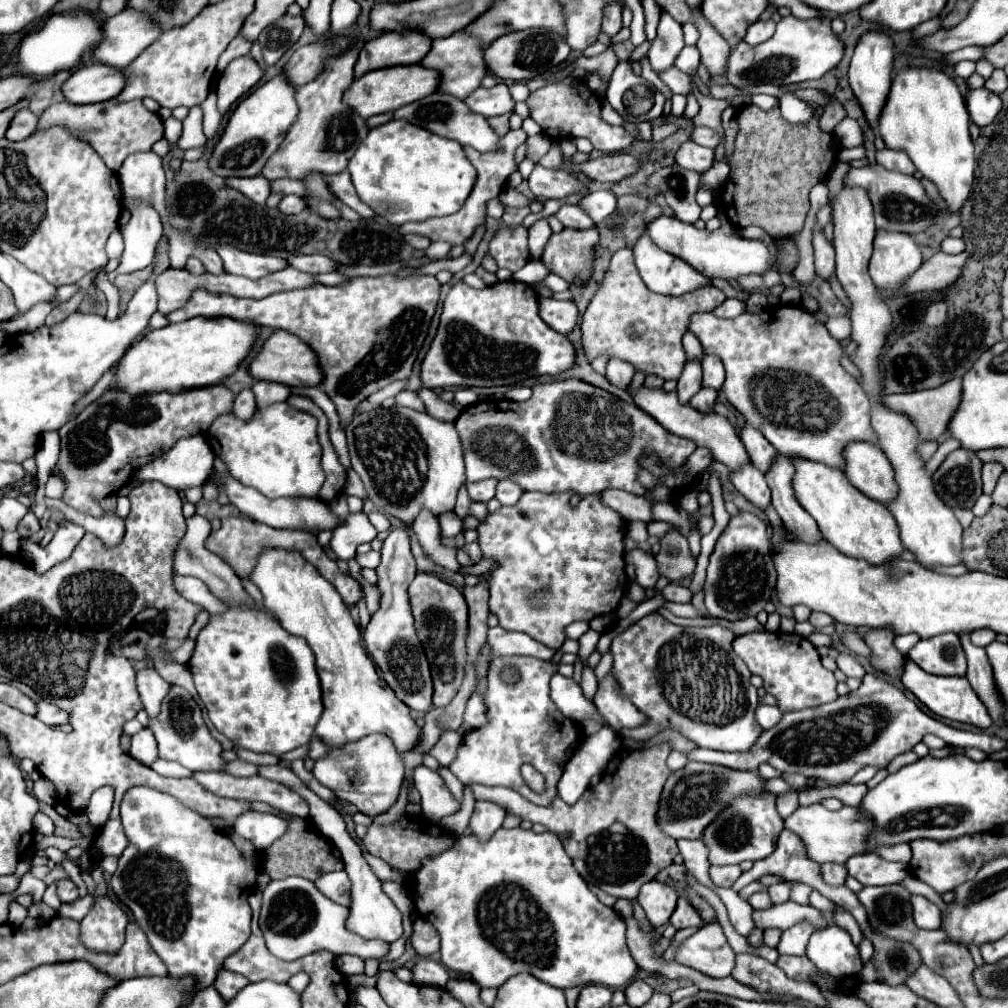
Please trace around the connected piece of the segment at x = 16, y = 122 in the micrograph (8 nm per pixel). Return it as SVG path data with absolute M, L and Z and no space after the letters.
M20 109L12 117L12 123L8 125L6 137L10 141L22 141L36 131L36 123L38 123L38 117L30 109Z

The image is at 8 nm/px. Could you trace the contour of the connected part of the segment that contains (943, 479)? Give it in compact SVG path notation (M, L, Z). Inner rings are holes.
M964 447L952 451L934 473L940 499L950 507L972 509L976 499L982 495L980 471L982 463L974 451L964 451Z

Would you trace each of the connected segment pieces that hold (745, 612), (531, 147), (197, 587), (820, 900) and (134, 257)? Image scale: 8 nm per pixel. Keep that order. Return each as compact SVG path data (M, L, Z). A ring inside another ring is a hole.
M738 511L738 515L730 517L730 523L718 537L714 553L710 555L708 577L704 585L704 605L710 615L738 621L744 617L756 617L756 613L764 609L766 601L770 601L774 595L776 585L776 571L770 549L772 543L768 525L756 513Z
M544 133L528 137L528 157L534 163L538 163L544 157L544 153L548 153L548 149L550 149L550 141L548 141L548 137Z
M176 575L176 577L174 577L174 583L176 583L176 589L178 589L180 595L184 595L188 601L194 601L194 603L202 605L210 615L218 615L220 611L226 611L226 609L228 609L220 599L216 599L216 597L208 591L206 583L200 581L200 579Z
M812 891L812 895L810 895L810 905L816 907L818 911L832 911L832 901L826 899L824 895L820 895L818 891Z
M126 199L124 205L132 205L134 211L128 225L122 227L126 249L118 271L132 273L138 269L146 269L154 261L156 243L162 237L162 223L160 223L160 215L142 201Z

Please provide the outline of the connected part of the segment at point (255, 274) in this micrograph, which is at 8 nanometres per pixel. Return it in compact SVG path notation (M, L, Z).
M226 243L216 247L216 251L222 257L226 273L242 275L242 277L248 277L248 279L264 277L264 275L280 271L288 265L284 259L272 257L272 255L256 255L256 253L240 251L238 247L232 247L232 245L226 245Z

